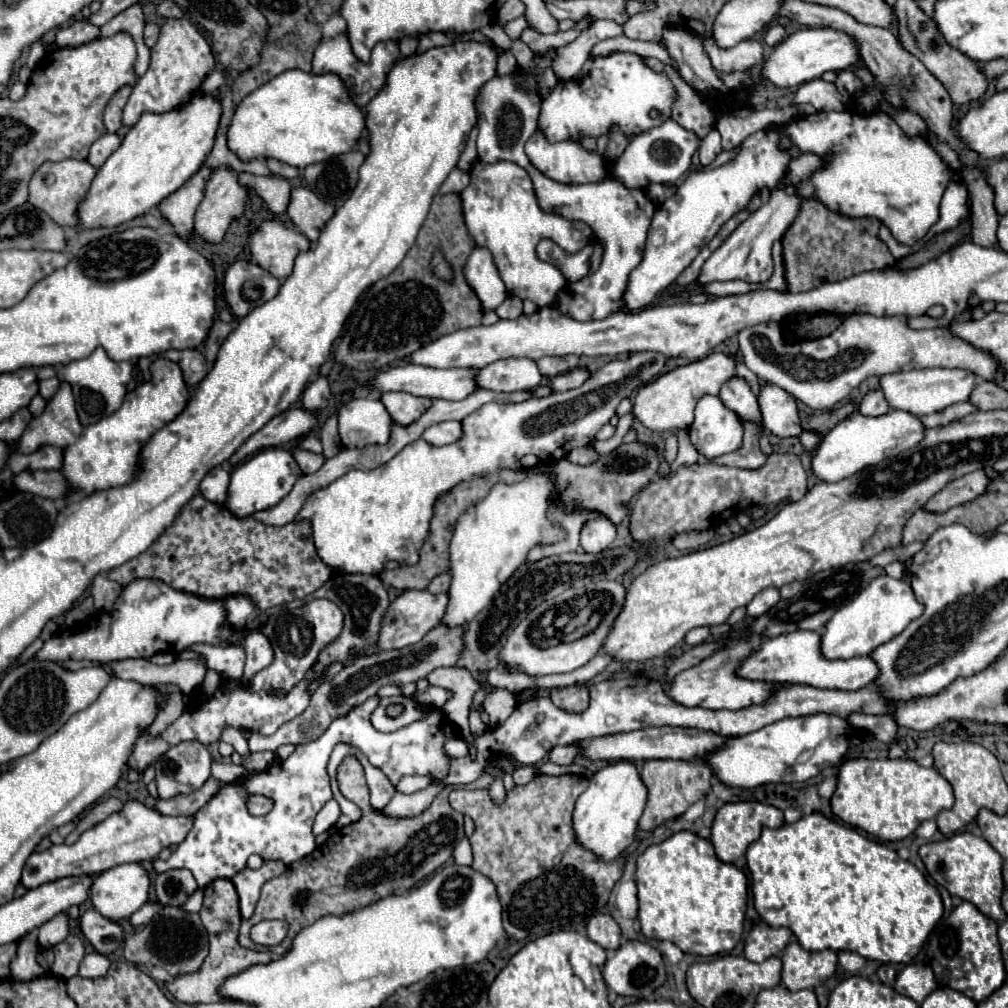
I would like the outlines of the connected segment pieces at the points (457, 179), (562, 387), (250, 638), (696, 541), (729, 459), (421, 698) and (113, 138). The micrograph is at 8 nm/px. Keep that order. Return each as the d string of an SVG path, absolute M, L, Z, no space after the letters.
M454 168L450 172L450 176L446 178L446 182L440 186L440 192L442 194L446 194L446 192L458 192L460 194L468 186L468 182L470 182L470 174L460 170L460 168Z
M576 368L576 370L570 370L570 372L566 372L566 374L560 374L560 376L552 378L548 384L550 384L550 390L552 390L552 392L566 392L566 390L578 388L588 376L590 376L588 370Z
M252 630L246 636L244 650L246 650L246 668L244 668L246 680L250 680L256 672L268 668L274 662L274 650L270 648L270 640L260 630Z
M706 530L706 532L690 532L690 534L678 534L674 536L672 544L682 550L682 552L694 552L700 546L704 546L706 542L710 542L714 538L714 530Z
M744 420L744 428L746 428L744 446L740 450L726 454L726 456L718 456L718 458L708 460L708 462L720 464L720 466L730 466L730 468L750 468L750 470L760 468L766 462L766 456L760 452L760 446L758 446L760 426L750 424L750 420Z
M432 686L432 688L426 690L426 692L416 694L418 702L422 702L422 704L434 708L434 710L440 710L452 696L454 696L454 694L452 694L450 690L446 690L446 688L436 688L436 686Z
M104 134L100 136L92 146L90 146L90 154L88 154L88 162L96 168L100 168L114 150L118 150L118 146L122 144L122 138L118 134Z

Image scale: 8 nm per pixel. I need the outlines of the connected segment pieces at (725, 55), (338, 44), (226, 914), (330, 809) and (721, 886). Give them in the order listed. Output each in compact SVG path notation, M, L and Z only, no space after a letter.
M704 38L702 44L706 48L706 54L710 56L712 66L718 72L750 70L764 60L764 48L754 38L742 40L734 48L718 48L718 44L714 44L714 38Z
M338 34L334 38L328 38L328 40L320 40L318 48L314 50L314 60L312 60L312 72L314 74L326 74L326 72L332 72L332 74L338 74L344 84L348 86L350 94L352 94L352 100L364 110L366 104L380 92L380 88L384 86L384 80L386 80L386 74L390 72L390 68L394 66L394 62L400 58L400 50L398 50L398 42L396 40L386 40L386 42L378 42L372 50L372 58L370 62L360 62L352 48L350 48L350 40L346 34Z
M214 880L214 882L210 882L210 884L204 888L204 906L202 906L202 910L200 910L200 918L202 918L204 928L208 930L210 954L206 956L206 960L204 960L204 964L202 964L202 968L200 968L198 972L184 974L184 976L178 976L178 978L174 978L172 982L168 982L168 992L170 992L178 1002L186 1002L186 1004L198 1004L198 1002L224 1002L224 998L218 994L220 984L222 984L228 976L232 976L232 974L236 974L236 972L240 972L240 970L244 970L244 968L248 968L248 966L252 966L252 964L270 962L270 954L256 952L256 950L250 950L250 948L242 948L242 946L238 944L240 904L238 904L236 888L234 888L234 884L232 884L230 880Z
M334 800L326 802L326 804L322 806L322 810L318 812L316 820L314 820L314 830L312 830L312 832L318 836L318 834L330 830L330 828L336 824L338 816L340 816L340 808L338 808L338 804L336 804Z
M682 830L668 840L648 846L636 860L636 884L638 884L638 920L642 924L642 934L646 938L660 938L674 942L686 954L714 956L730 952L744 930L746 894L748 880L742 870L734 864L718 860L710 840L696 836L694 832Z

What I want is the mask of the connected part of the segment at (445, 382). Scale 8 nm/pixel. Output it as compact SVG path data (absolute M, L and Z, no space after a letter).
M406 364L406 366L396 366L386 372L378 372L374 378L374 390L376 392L390 392L390 390L400 390L408 392L414 396L424 396L424 398L442 398L442 400L464 400L466 396L474 394L478 390L478 384L474 384L474 372L476 368L426 368L418 364Z

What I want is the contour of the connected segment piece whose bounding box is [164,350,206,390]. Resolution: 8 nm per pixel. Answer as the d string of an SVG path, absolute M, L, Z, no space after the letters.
M168 350L164 358L180 364L188 390L194 390L198 382L206 376L206 360L198 350Z

